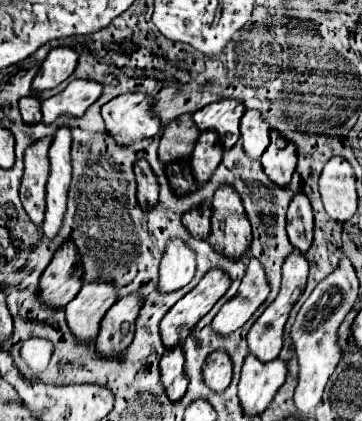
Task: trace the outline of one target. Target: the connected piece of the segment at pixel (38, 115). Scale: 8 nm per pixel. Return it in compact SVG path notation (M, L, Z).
M22 98L20 100L20 112L22 112L22 120L24 124L38 124L42 120L42 110L40 110L40 102L36 98Z

